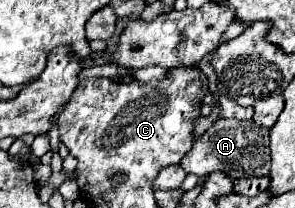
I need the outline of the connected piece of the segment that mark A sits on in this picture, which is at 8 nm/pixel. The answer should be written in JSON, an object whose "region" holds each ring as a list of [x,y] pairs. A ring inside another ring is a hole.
{"region":[[[217,119],[201,137],[193,139],[191,151],[179,161],[179,165],[193,175],[209,175],[213,171],[225,171],[231,177],[263,177],[269,173],[269,129],[255,125],[253,121]]]}

